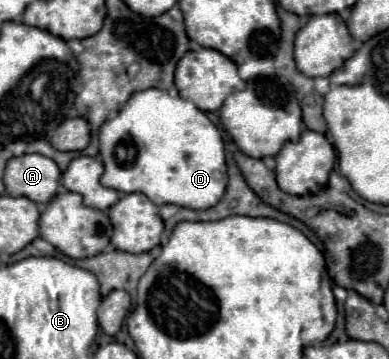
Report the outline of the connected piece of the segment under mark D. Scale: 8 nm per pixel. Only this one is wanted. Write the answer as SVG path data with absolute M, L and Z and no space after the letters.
M162 89L136 91L118 111L118 115L100 127L100 157L104 163L104 187L120 193L144 193L158 207L172 203L204 211L214 207L226 193L228 173L220 131L194 103Z

